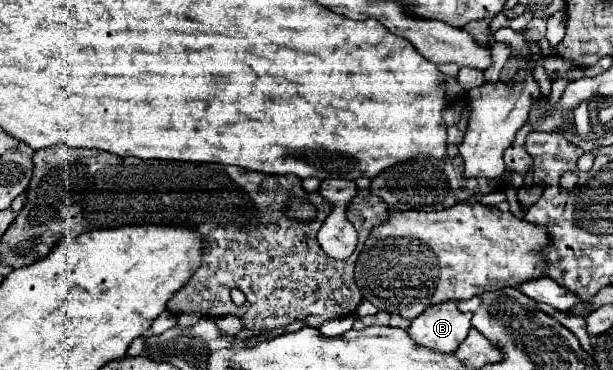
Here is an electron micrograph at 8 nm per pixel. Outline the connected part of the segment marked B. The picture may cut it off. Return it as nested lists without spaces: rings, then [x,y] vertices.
[[[454,300],[426,308],[412,320],[408,334],[420,346],[438,352],[456,352],[470,330],[470,312],[460,312]]]

